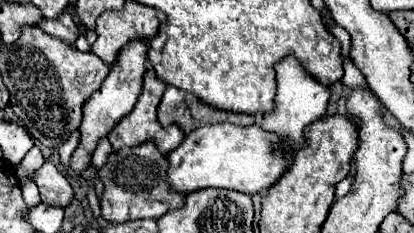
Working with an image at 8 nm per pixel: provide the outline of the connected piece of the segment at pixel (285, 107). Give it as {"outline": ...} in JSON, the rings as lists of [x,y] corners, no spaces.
{"outline":[[[285,58],[275,64],[277,72],[277,96],[275,96],[275,110],[261,120],[261,128],[267,132],[275,132],[289,140],[293,146],[293,152],[301,148],[305,142],[303,128],[321,120],[327,112],[327,100],[329,100],[329,88],[319,84],[311,74],[305,72],[305,68],[295,58]]]}

